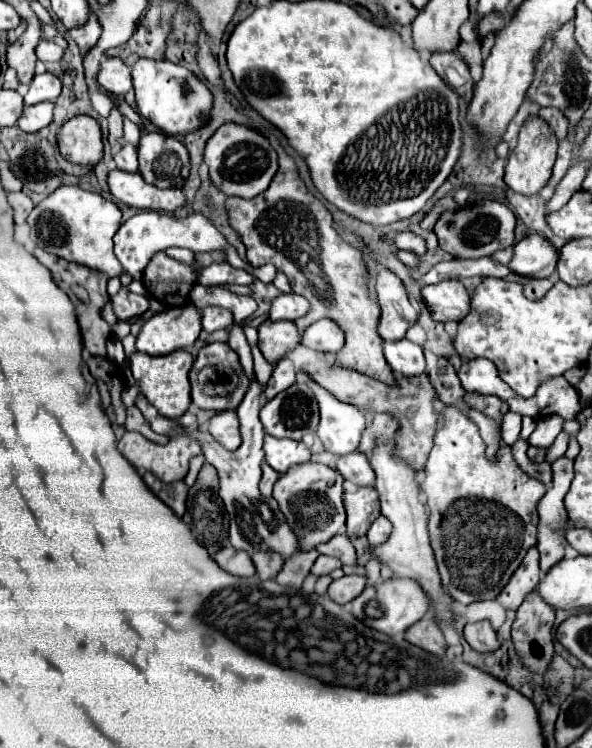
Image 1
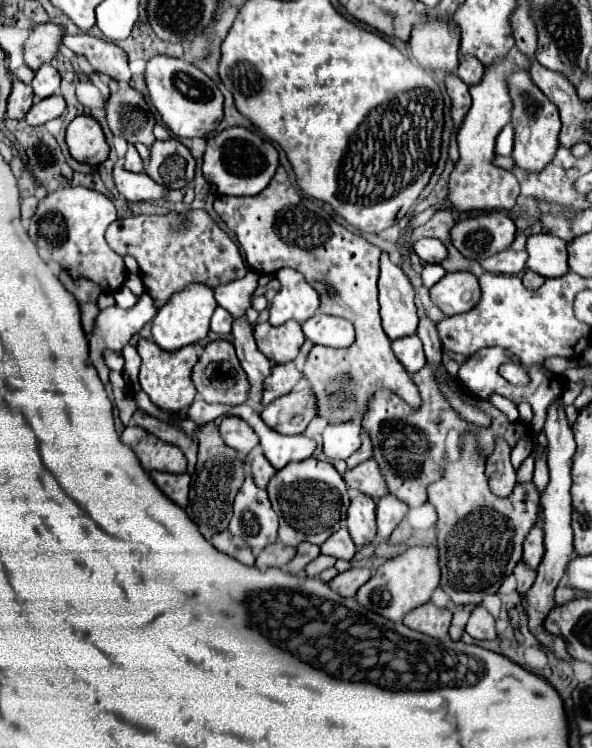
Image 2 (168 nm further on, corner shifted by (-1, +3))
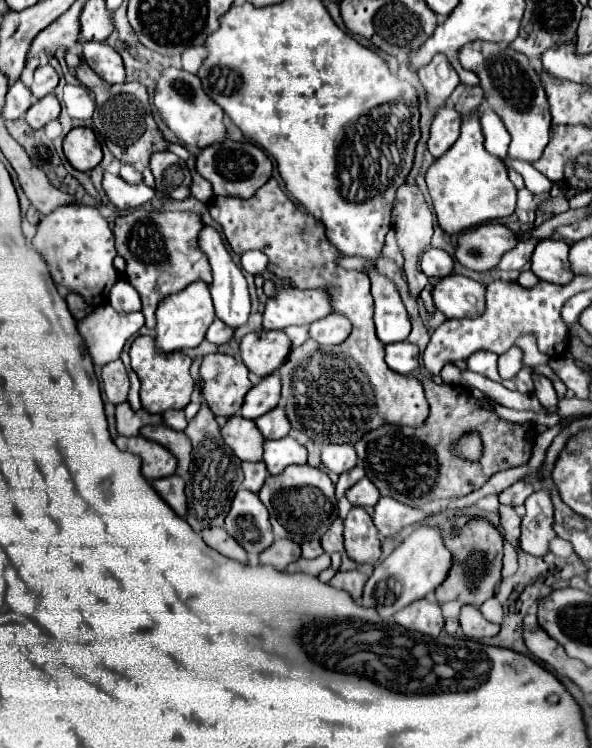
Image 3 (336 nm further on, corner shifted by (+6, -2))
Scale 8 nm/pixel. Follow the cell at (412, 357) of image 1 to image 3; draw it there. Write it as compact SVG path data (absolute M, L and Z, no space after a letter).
M395 342L385 346L385 362L399 374L411 374L419 368L419 348L411 342Z

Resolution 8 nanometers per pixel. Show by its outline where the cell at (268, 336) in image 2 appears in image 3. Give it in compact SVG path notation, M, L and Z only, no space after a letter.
M251 332L241 340L241 360L257 376L273 374L289 356L291 340L285 332Z

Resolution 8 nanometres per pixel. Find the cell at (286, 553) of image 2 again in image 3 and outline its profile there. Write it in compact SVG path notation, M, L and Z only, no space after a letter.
M275 540L271 544L271 548L267 548L259 554L259 564L269 564L277 570L285 570L299 556L301 556L299 544L295 544L291 540Z

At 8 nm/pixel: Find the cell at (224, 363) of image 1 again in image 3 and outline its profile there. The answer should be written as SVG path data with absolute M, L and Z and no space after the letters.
M215 352L215 354L207 354L201 362L201 386L203 386L203 398L207 400L207 406L211 408L211 412L215 416L233 416L241 410L243 406L243 400L247 396L247 392L251 390L251 382L247 378L249 370L247 366L243 364L241 358L235 358L235 356L227 356L227 354L221 354L221 352Z

